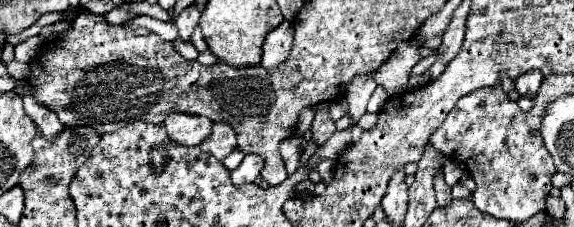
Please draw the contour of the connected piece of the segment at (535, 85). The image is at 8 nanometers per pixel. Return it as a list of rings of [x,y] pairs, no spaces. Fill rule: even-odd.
[[[529,70],[525,72],[523,76],[515,78],[515,90],[523,96],[529,96],[529,98],[535,98],[543,79],[541,70]]]

